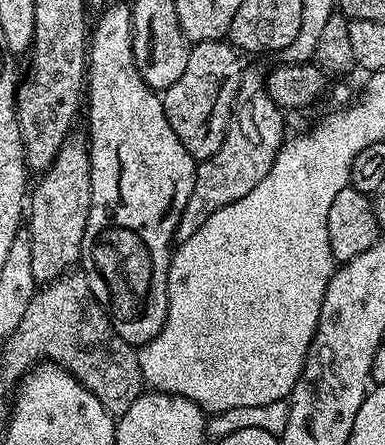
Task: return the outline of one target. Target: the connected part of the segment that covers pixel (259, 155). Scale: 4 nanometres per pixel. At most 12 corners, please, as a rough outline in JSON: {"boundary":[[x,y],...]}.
{"boundary":[[241,73],[223,146],[197,165],[177,223],[191,238],[267,178],[287,139],[265,76]]}

